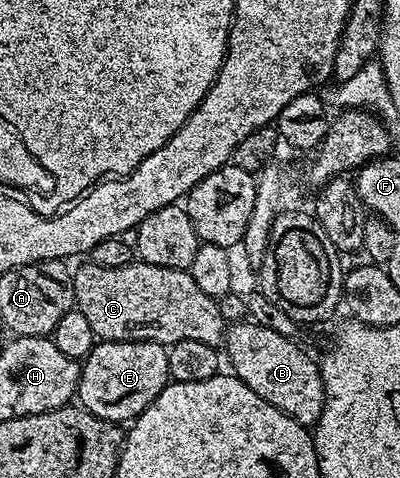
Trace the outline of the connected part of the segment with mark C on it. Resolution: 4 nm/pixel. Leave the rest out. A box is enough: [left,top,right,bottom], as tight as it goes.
[72,259,226,347]

